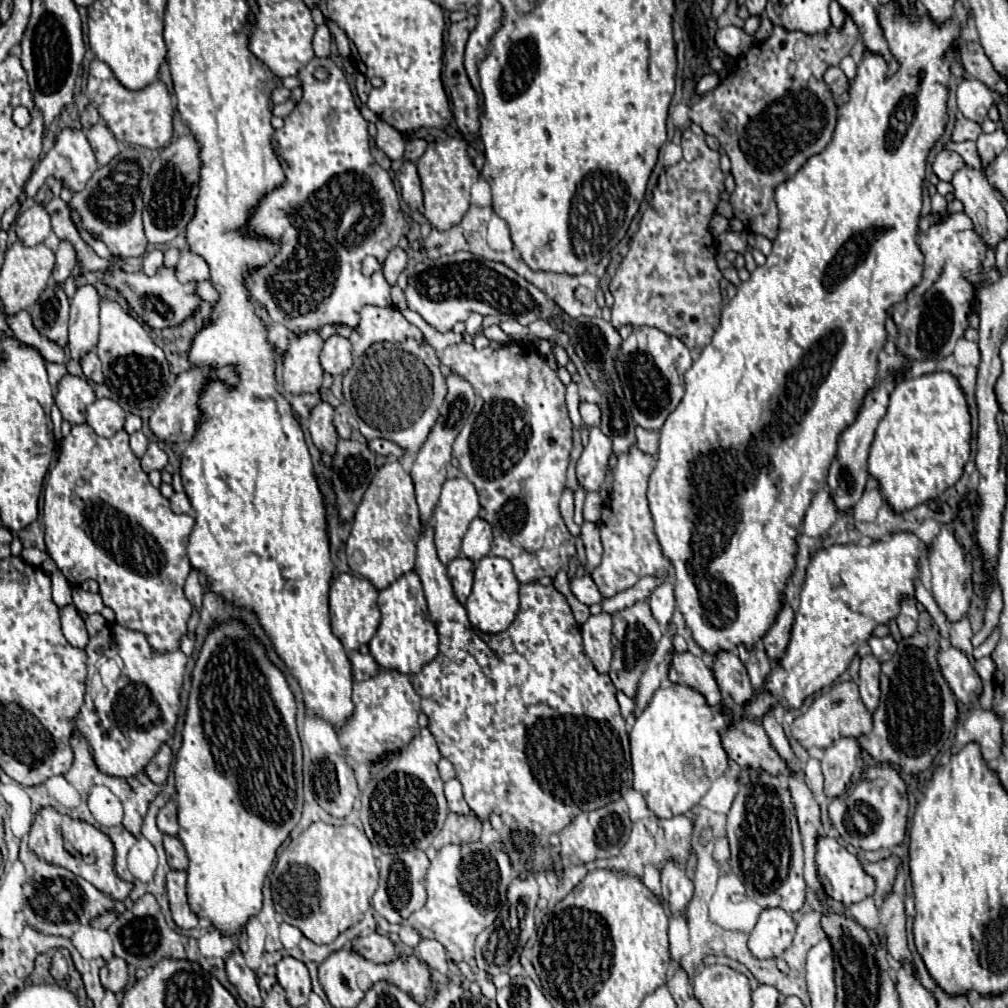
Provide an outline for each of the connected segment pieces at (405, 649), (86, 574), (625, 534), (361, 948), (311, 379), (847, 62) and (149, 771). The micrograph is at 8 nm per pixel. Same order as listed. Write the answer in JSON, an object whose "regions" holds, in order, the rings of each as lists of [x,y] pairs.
{"regions":[[[[415,572],[403,574],[391,586],[379,592],[381,624],[369,642],[371,656],[381,668],[393,668],[405,674],[419,672],[437,656],[437,628],[429,616],[427,600],[421,590],[421,580]]],[[[87,422],[73,426],[63,442],[61,458],[49,472],[43,524],[47,552],[71,584],[77,586],[87,578],[97,580],[105,606],[113,608],[121,626],[145,632],[149,644],[157,652],[179,648],[179,638],[187,632],[187,620],[193,612],[189,600],[183,596],[183,584],[191,572],[187,542],[195,518],[171,512],[169,500],[151,486],[147,474],[139,466],[139,458],[131,452],[127,432],[121,430],[105,438],[95,434]]],[[[631,446],[617,458],[617,464],[613,468],[613,494],[609,500],[609,508],[605,510],[607,516],[599,520],[603,560],[591,572],[591,578],[603,598],[613,598],[617,592],[631,588],[641,576],[667,574],[671,568],[671,562],[665,558],[657,540],[653,518],[647,506],[647,480],[655,464],[657,458],[653,454],[641,452],[637,446]]],[[[371,932],[363,938],[355,938],[353,948],[367,960],[381,962],[381,964],[391,964],[401,956],[397,950],[397,944],[391,942],[389,936],[381,936],[377,932]]],[[[317,332],[295,336],[283,356],[283,386],[287,394],[315,394],[323,382],[319,352],[323,340]]],[[[845,56],[841,62],[839,62],[839,68],[845,72],[845,76],[853,82],[857,78],[857,62],[851,58],[851,56]]],[[[163,744],[159,748],[159,752],[155,754],[155,758],[145,766],[145,774],[155,782],[155,784],[161,784],[165,782],[167,774],[169,774],[169,768],[171,768],[171,748],[167,744]]]]}

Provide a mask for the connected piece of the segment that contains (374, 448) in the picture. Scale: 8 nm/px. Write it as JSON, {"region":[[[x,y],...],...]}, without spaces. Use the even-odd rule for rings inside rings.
{"region":[[[371,440],[369,442],[369,450],[375,454],[383,454],[383,456],[393,456],[397,460],[401,460],[401,456],[405,458],[407,452],[403,448],[399,448],[397,444],[389,442],[389,440]]]}

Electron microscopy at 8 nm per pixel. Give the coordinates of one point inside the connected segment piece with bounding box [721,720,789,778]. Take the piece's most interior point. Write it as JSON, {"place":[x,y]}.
{"place":[747,743]}

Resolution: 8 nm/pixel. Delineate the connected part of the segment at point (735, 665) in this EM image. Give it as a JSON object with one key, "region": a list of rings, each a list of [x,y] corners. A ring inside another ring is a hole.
{"region":[[[719,650],[713,658],[711,670],[719,684],[719,690],[723,694],[729,694],[735,704],[745,704],[745,700],[749,700],[753,686],[747,680],[747,670],[735,652]]]}

